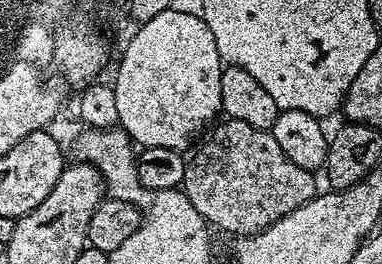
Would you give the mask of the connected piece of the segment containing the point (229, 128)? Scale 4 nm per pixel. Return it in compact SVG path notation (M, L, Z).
M225 118L223 122L217 122L211 128L212 136L184 164L183 193L190 205L198 209L205 223L229 231L232 237L256 235L318 194L317 176L302 169L302 165L294 165L294 161L290 161L286 153L282 153L282 148L278 141L274 141L271 131L254 129L254 125L246 125L246 121L237 119Z

